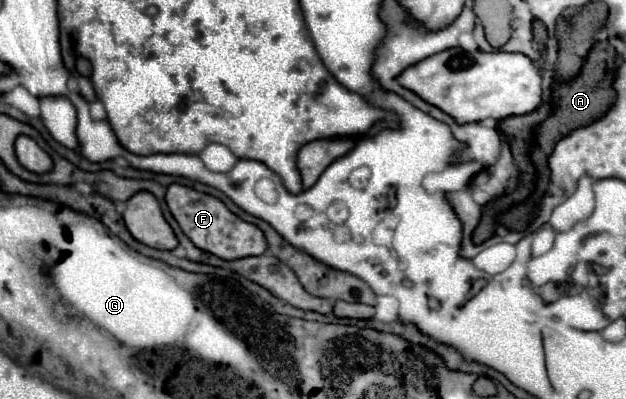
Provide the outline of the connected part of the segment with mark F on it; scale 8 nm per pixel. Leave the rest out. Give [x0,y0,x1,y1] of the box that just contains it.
[166,184,266,260]

